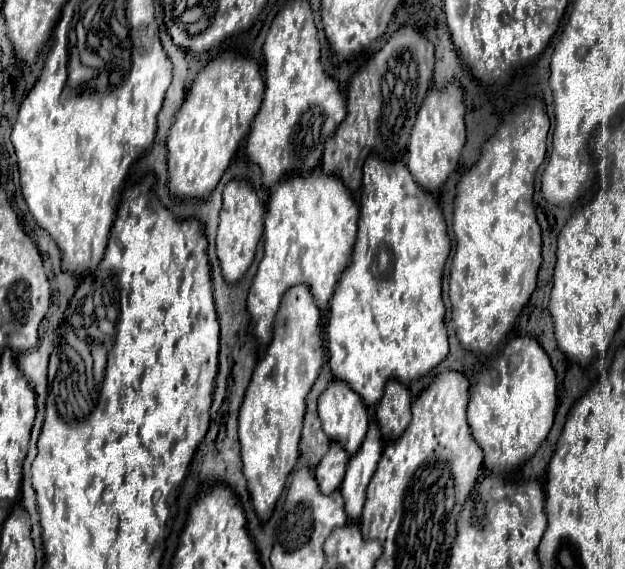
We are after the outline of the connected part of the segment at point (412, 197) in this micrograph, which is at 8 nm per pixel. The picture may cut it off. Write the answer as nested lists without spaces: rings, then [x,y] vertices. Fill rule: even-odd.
[[[368,158],[362,170],[364,178],[360,190],[358,236],[350,264],[340,274],[330,300],[326,340],[330,352],[328,364],[334,378],[352,386],[352,390],[356,390],[368,406],[374,406],[382,398],[388,380],[410,384],[412,380],[428,374],[448,354],[442,304],[442,272],[450,254],[450,238],[446,234],[446,224],[438,202],[434,196],[416,186],[406,166],[396,168],[390,160],[388,166],[384,166],[382,158]],[[380,250],[388,250],[392,254],[392,262],[386,272],[380,272],[376,264]]]

